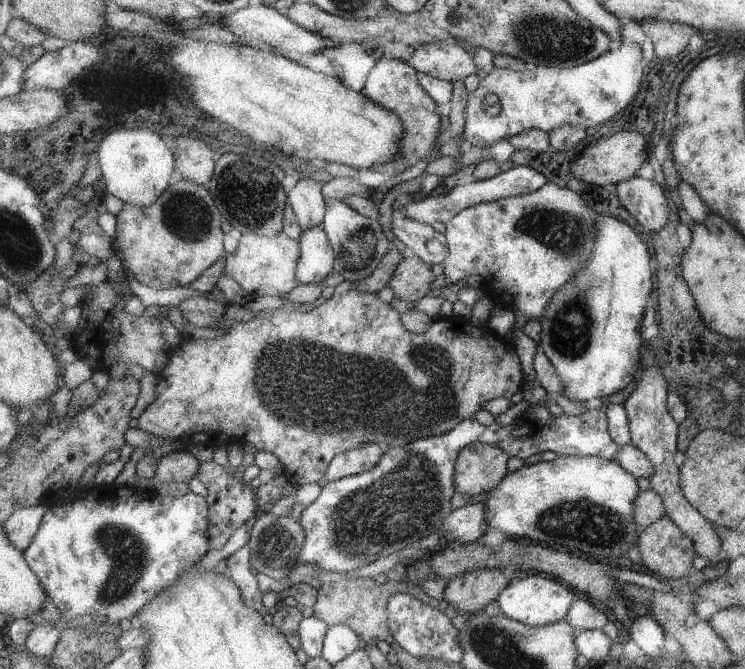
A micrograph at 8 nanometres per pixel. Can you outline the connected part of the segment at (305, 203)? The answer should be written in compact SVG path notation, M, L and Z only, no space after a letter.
M304 177L288 193L288 204L296 212L298 221L307 229L323 224L326 215L324 183L313 177Z

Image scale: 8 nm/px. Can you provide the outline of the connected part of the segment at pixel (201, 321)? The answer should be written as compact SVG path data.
M201 296L179 302L178 309L186 322L201 328L215 326L225 316L225 305L222 302Z

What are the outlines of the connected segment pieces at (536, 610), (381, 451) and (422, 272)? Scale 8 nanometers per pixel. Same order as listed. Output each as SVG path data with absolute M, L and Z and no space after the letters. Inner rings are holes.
M527 574L516 576L511 584L503 590L497 600L500 612L512 619L531 626L545 626L568 620L572 604L579 598L564 583L551 580L549 576Z
M367 443L361 448L340 454L331 462L326 472L326 479L333 482L343 477L369 472L381 462L389 449L387 445Z
M409 253L399 263L389 286L397 298L416 303L427 297L437 279L430 264Z

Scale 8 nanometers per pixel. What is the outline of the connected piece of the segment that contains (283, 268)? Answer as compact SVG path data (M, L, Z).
M284 230L276 237L255 235L253 233L244 233L239 238L237 248L233 254L225 254L224 272L229 274L241 288L245 290L249 299L257 296L285 296L293 288L299 286L298 262L302 253L302 246L298 240L291 238Z

